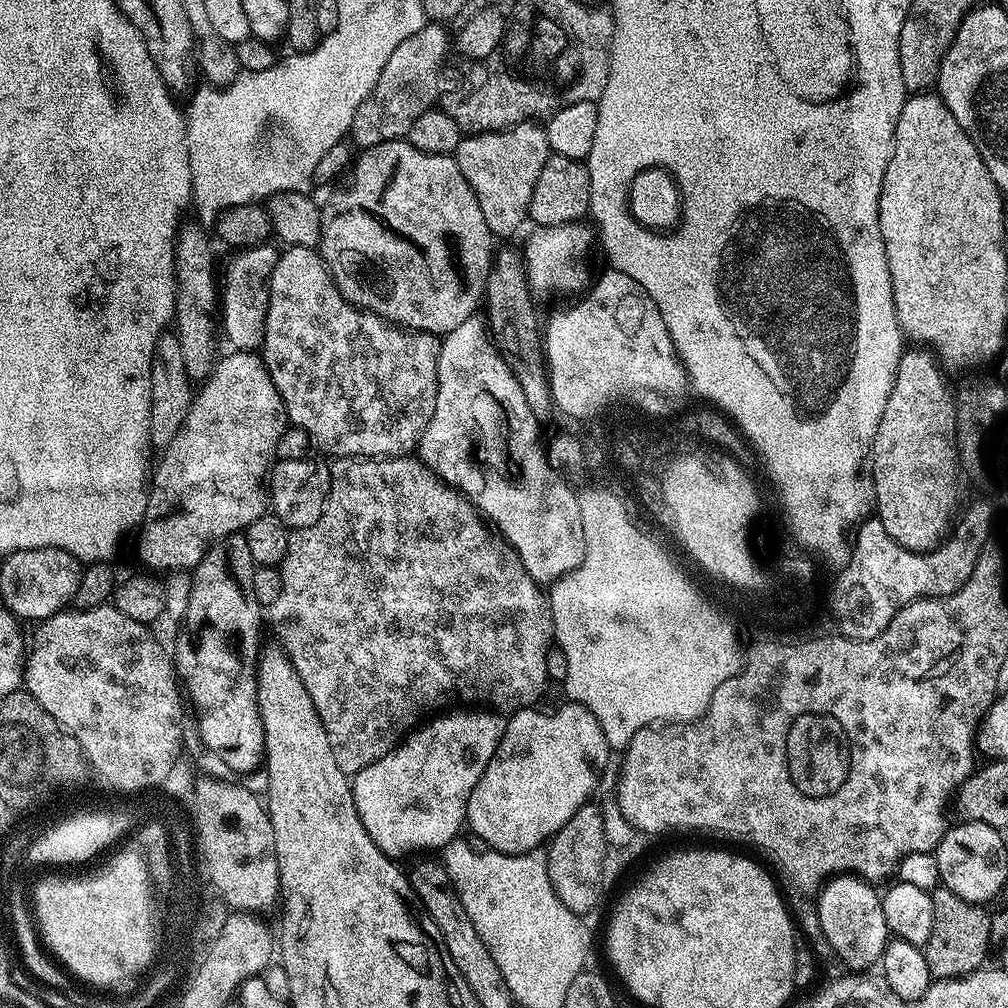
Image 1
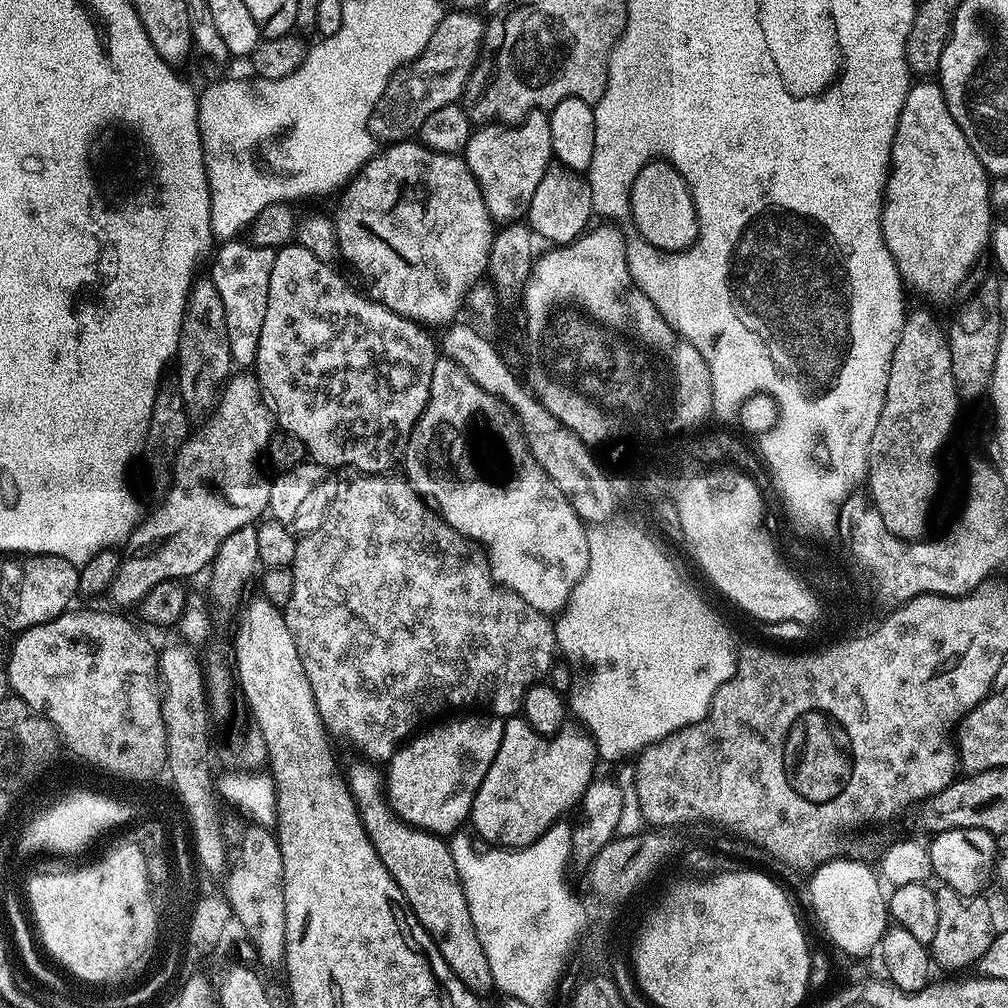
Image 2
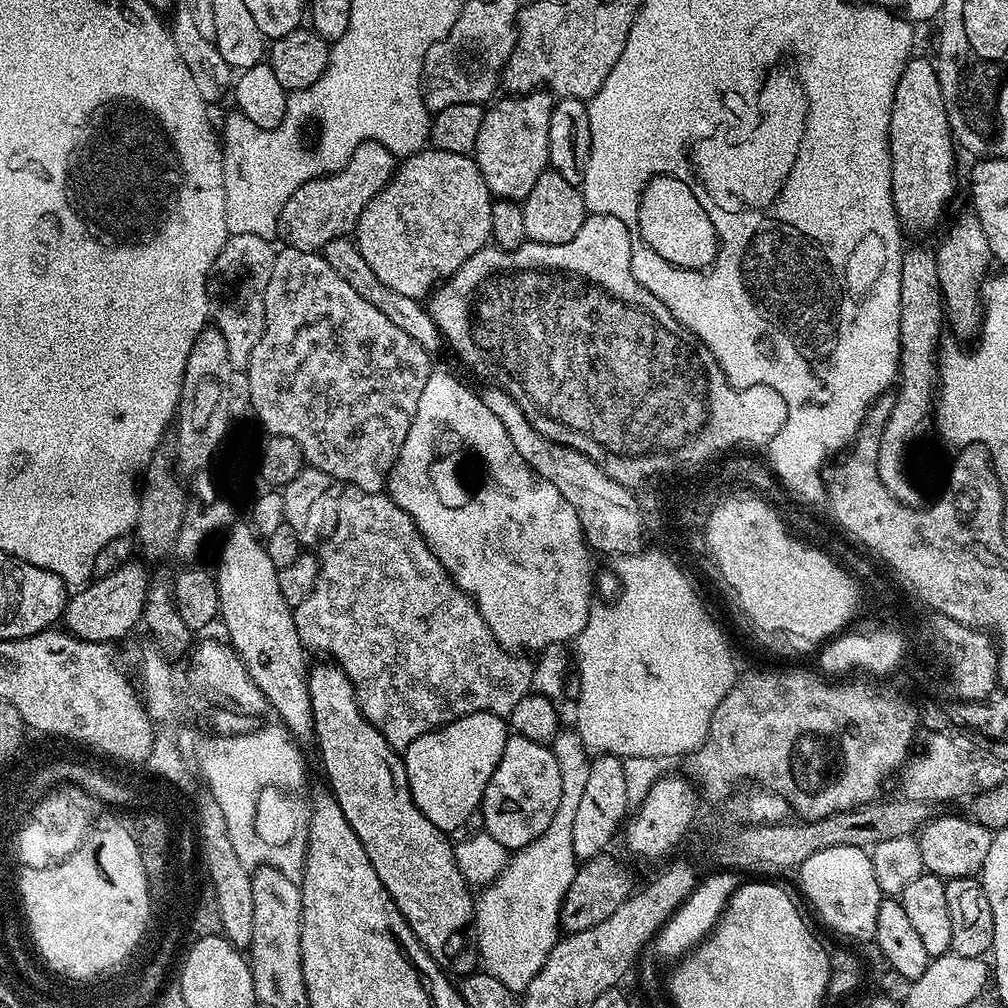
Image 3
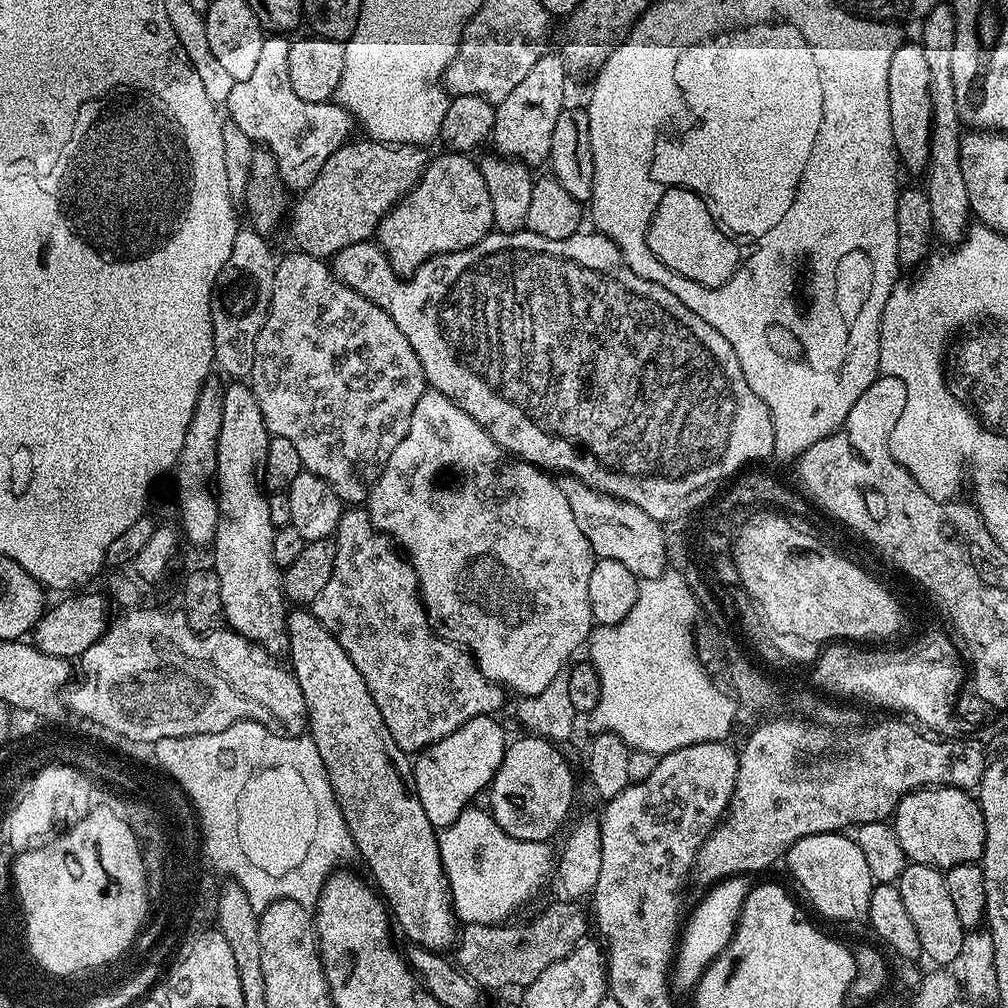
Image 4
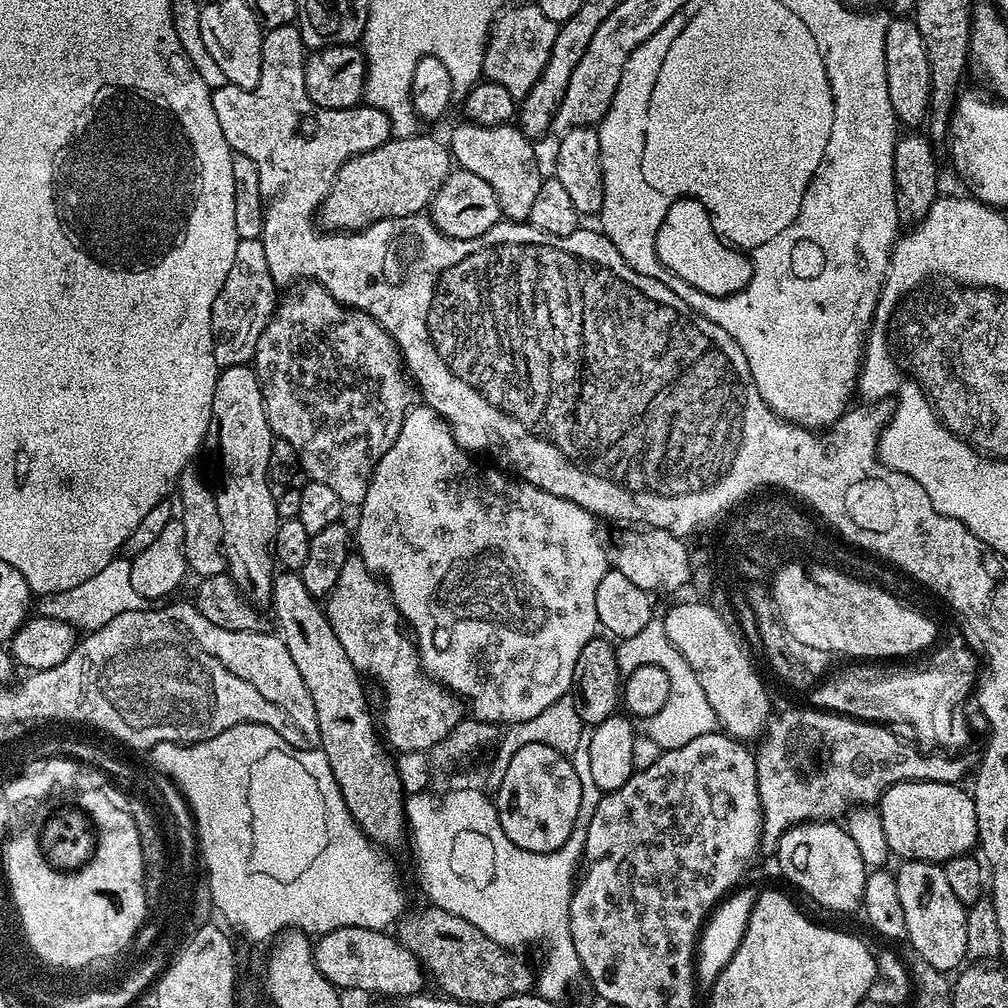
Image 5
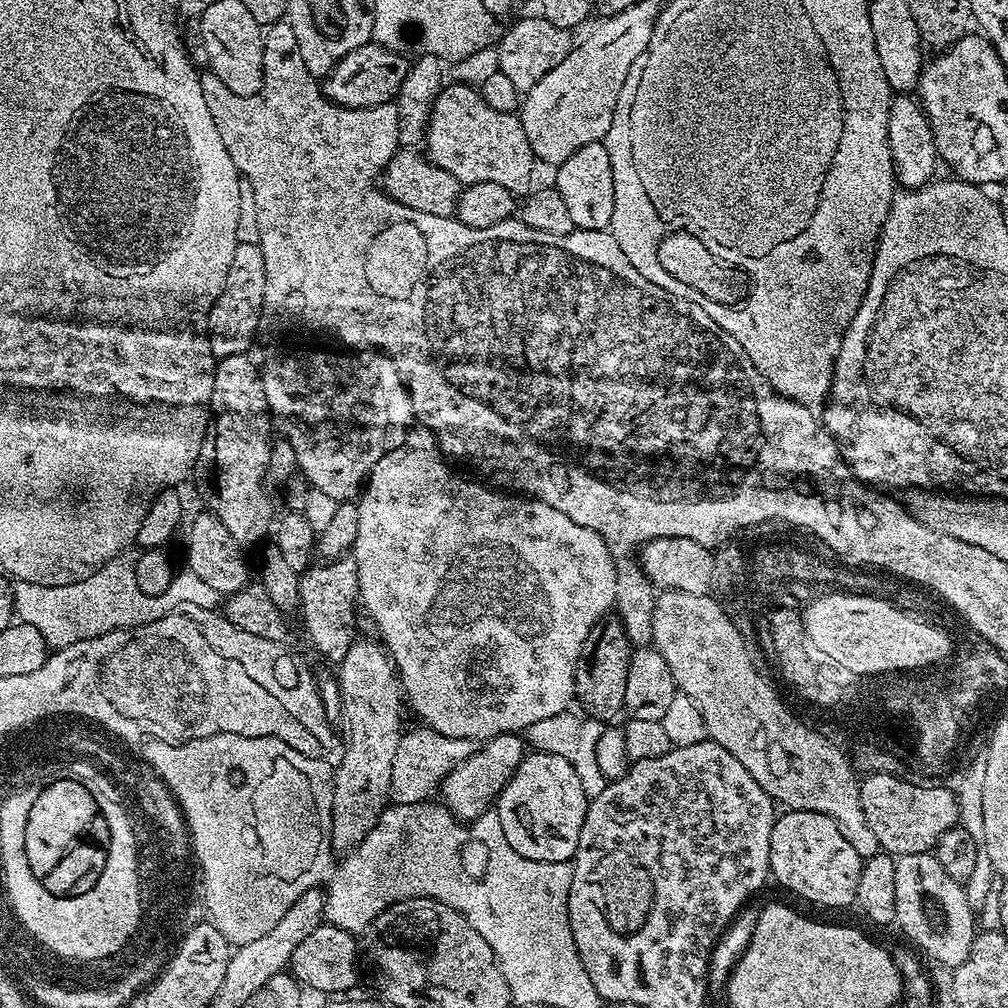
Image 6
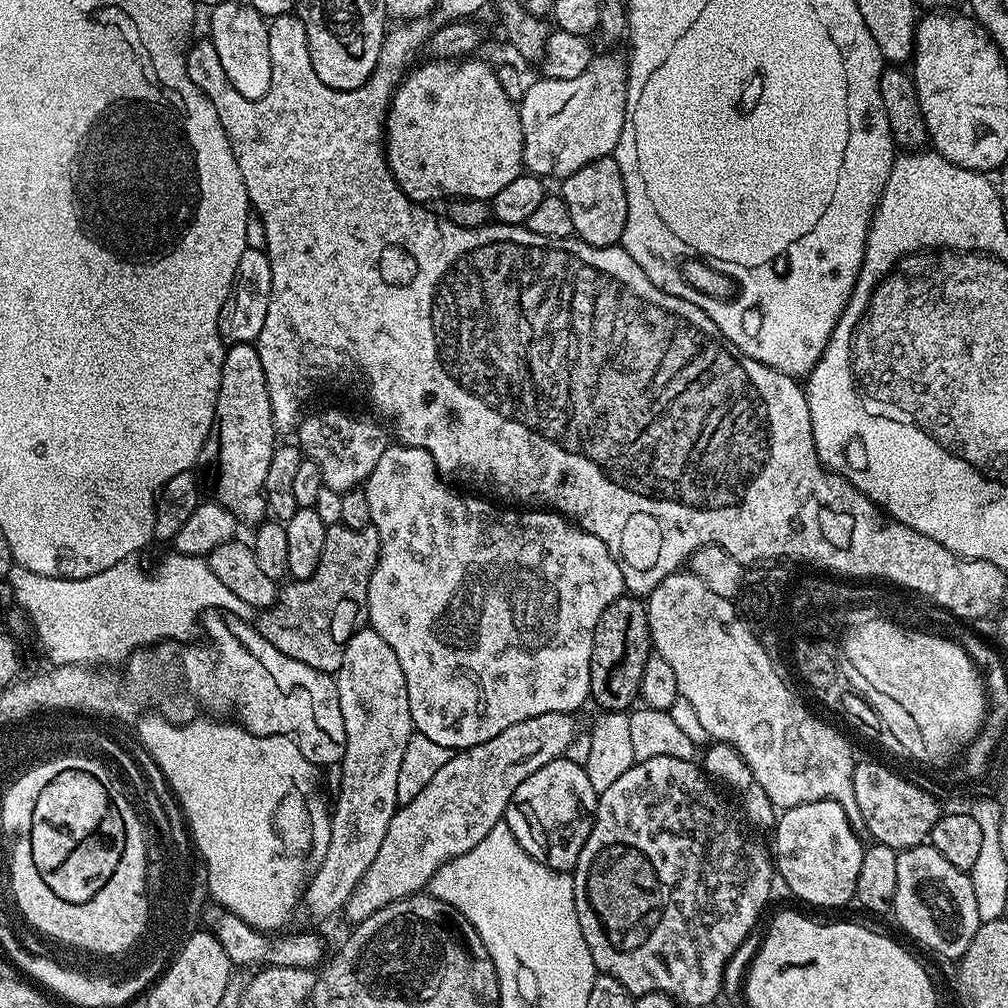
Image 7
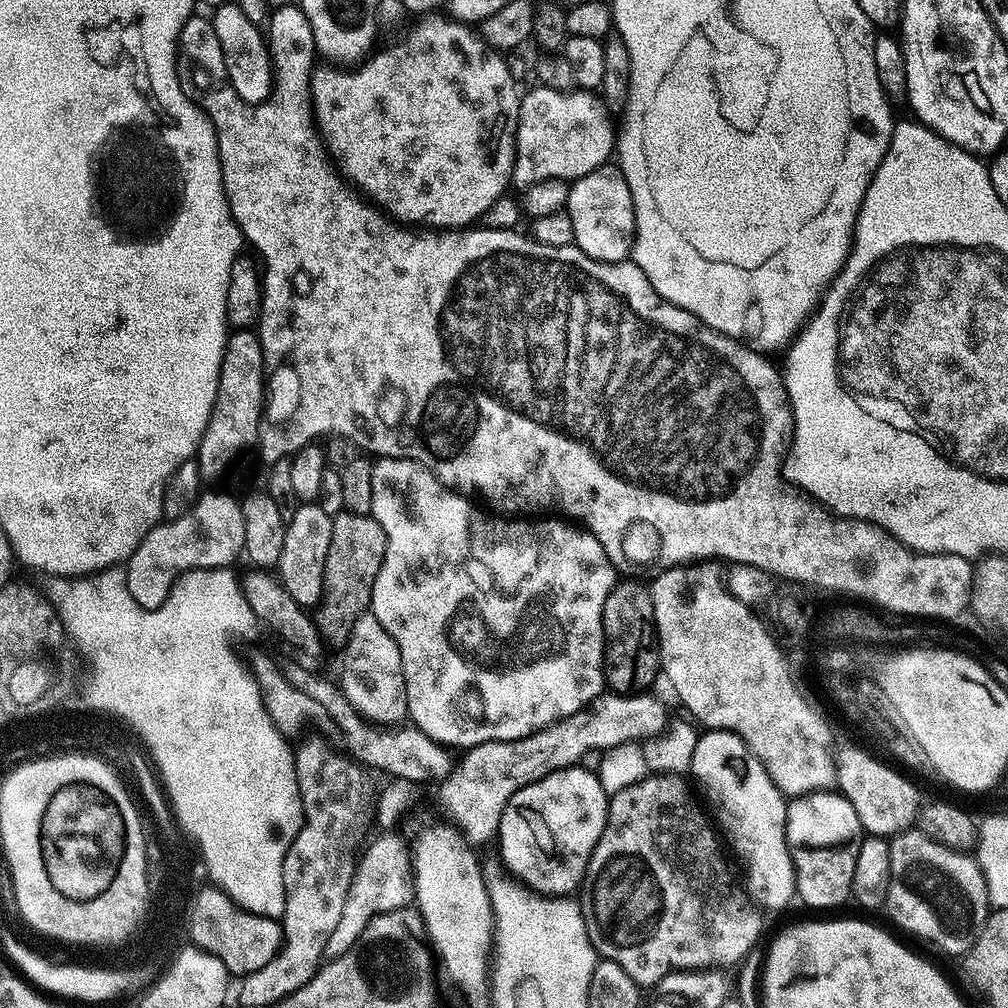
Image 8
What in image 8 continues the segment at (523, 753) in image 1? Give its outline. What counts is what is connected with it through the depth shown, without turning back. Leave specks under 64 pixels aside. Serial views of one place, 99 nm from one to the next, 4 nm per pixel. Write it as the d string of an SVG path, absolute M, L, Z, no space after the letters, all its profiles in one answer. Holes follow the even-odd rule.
M579 766L563 768L557 772L546 774L538 782L530 782L506 806L502 814L502 822L498 833L500 846L516 873L531 887L547 895L572 894L584 883L586 866L590 862L590 854L594 854L594 846L598 846L598 838L602 838L602 830L608 817L608 801L610 796L604 792L602 782L597 773Z

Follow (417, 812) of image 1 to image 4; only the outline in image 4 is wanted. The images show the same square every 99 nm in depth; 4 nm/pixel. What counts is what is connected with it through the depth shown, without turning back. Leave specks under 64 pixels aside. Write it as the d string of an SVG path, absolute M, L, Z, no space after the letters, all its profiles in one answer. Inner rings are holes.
M495 715L470 718L454 734L434 742L415 757L412 773L418 802L422 802L433 828L448 828L473 803L475 795L491 785L506 747L504 728L496 719Z

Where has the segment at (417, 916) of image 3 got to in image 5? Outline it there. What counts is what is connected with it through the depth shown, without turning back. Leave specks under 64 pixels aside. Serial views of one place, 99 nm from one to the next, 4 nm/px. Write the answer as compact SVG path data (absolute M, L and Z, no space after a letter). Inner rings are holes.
M280 570L273 575L271 608L280 627L278 635L286 650L290 650L290 658L294 658L298 674L302 674L310 698L314 698L319 749L326 754L330 770L334 770L334 782L338 782L346 810L350 810L356 825L373 844L393 850L408 832L408 819L404 816L406 793L399 780L397 761L382 743L377 721L372 721L361 673L350 662L346 650L342 650L342 642L338 642L338 634L334 634L321 601L302 586L299 572Z

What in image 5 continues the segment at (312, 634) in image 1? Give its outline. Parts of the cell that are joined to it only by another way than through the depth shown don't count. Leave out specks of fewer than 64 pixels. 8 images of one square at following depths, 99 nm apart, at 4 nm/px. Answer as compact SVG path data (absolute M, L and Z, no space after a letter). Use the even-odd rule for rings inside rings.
M349 555L346 566L342 566L338 582L334 582L326 597L326 611L338 642L342 642L342 650L346 650L357 672L373 676L384 691L382 732L397 753L425 751L442 742L458 726L462 719L461 697L437 684L420 667L420 654L400 619L387 583L371 572L359 555Z

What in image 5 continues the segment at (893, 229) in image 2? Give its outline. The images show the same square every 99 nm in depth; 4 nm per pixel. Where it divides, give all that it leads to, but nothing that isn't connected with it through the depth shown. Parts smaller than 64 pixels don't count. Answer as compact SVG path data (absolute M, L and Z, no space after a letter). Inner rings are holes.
M894 19L886 30L886 86L890 90L890 106L894 106L901 125L920 126L927 121L932 102L930 62L926 58L926 42L922 42L922 34L918 34L915 19Z

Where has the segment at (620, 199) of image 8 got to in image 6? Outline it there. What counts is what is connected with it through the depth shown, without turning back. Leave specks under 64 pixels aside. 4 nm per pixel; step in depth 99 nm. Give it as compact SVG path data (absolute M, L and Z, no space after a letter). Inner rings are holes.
M590 142L555 169L554 186L562 194L566 206L570 206L570 218L574 218L581 232L603 232L611 229L614 218L614 170L608 147L602 142Z

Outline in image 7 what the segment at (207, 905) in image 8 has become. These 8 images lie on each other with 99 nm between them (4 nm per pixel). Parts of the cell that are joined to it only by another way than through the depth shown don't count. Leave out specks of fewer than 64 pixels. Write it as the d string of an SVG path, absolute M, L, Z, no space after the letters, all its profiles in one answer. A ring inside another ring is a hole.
M219 906L209 907L203 913L202 920L210 929L212 935L218 938L218 942L222 942L222 950L226 950L226 958L230 958L233 966L256 964L255 966L271 966L274 968L315 969L325 959L323 942L318 937L311 936L308 932L296 932L293 936L277 935L275 937L277 940L272 941L273 937L269 933L260 932L254 926L242 922L242 918L238 918L238 914L226 912Z

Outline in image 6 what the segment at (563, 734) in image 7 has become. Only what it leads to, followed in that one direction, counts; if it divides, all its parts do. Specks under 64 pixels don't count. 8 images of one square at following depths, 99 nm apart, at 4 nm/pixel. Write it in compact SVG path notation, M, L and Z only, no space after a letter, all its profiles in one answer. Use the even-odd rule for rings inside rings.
M507 732L485 741L484 745L477 747L472 756L466 758L445 777L438 789L439 795L444 795L443 803L463 821L476 820L495 805L496 797L500 795L506 782L510 782L514 770L523 762L525 755L525 737L515 732Z

